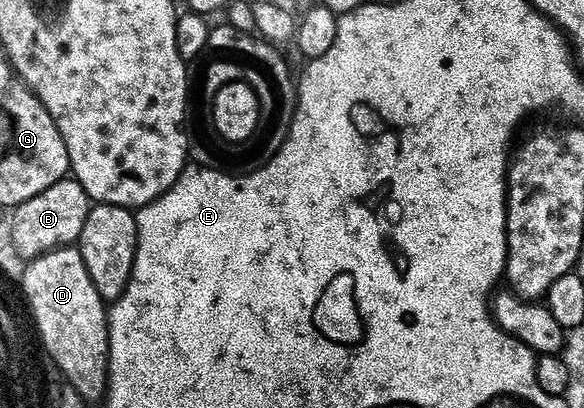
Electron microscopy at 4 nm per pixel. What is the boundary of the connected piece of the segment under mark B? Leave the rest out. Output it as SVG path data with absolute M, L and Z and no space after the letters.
M65 179L42 191L42 195L34 195L34 199L20 207L22 212L16 227L17 251L21 258L31 259L55 249L75 246L86 227L86 219L94 208L94 202L86 195L82 183L75 179Z

